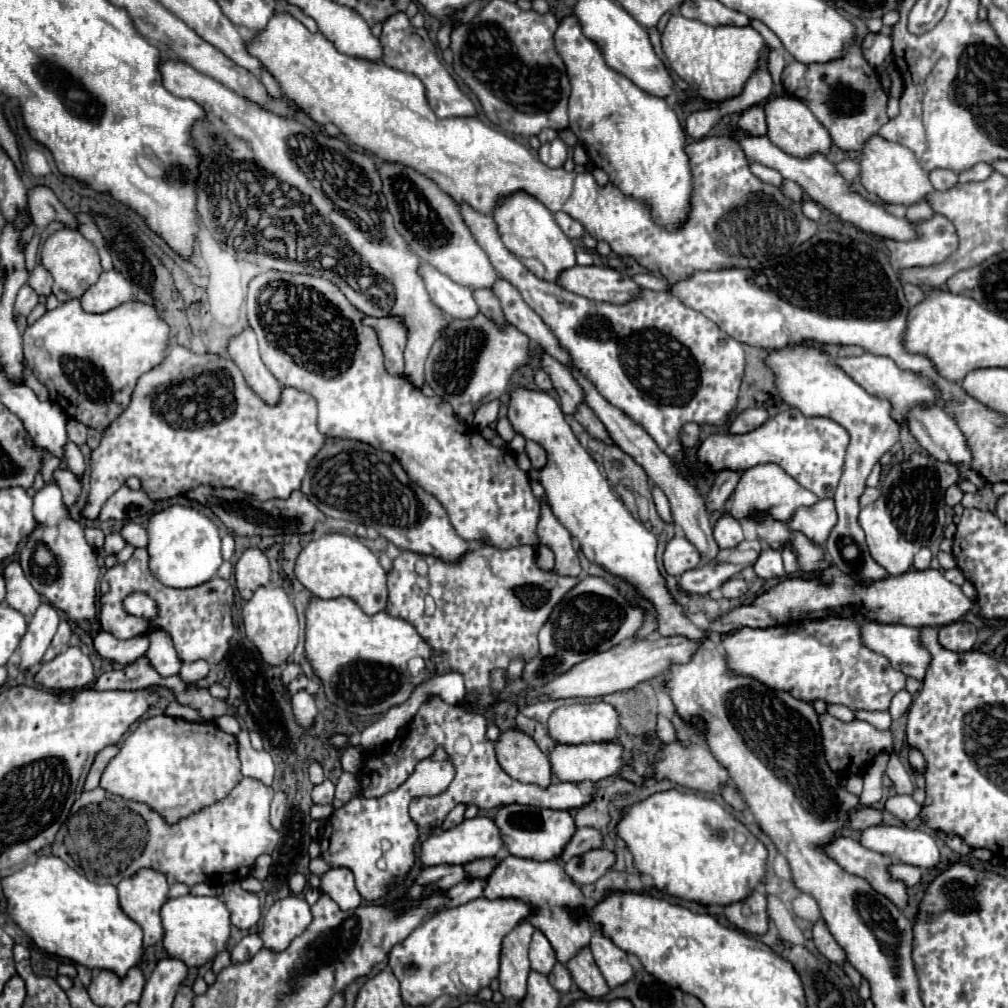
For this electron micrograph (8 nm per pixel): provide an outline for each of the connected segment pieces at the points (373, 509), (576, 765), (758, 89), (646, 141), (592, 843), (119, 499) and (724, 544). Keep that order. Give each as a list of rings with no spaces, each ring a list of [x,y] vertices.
[[[326,438],[320,452],[308,462],[300,490],[326,518],[372,526],[402,550],[436,556],[444,562],[456,562],[470,550],[468,542],[452,528],[440,502],[416,486],[392,454],[364,442]]]
[[[600,742],[600,744],[556,744],[550,752],[552,772],[562,782],[598,782],[612,776],[624,764],[624,746],[618,742]]]
[[[764,46],[760,62],[758,62],[758,68],[746,80],[740,96],[734,96],[734,98],[728,98],[728,100],[720,102],[722,114],[742,112],[742,110],[754,106],[754,104],[762,102],[766,96],[770,96],[770,92],[772,92],[772,80],[768,80],[770,78],[770,74],[768,74],[768,52],[770,52],[770,48]]]
[[[574,16],[560,22],[556,48],[572,84],[568,104],[570,130],[578,136],[590,162],[602,168],[624,196],[642,202],[658,226],[666,230],[680,228],[690,216],[694,186],[684,152],[686,134],[676,112],[664,98],[646,94],[628,78],[608,68],[600,48],[582,34]]]
[[[578,828],[558,856],[558,862],[568,862],[572,856],[582,856],[594,848],[602,848],[602,834],[594,828]]]
[[[122,486],[118,492],[114,492],[106,504],[100,510],[100,520],[134,520],[140,516],[150,516],[156,508],[156,500],[152,500],[150,496],[146,496],[146,492],[142,490],[130,490],[126,486]]]
[[[722,514],[714,526],[714,540],[720,548],[734,548],[734,544],[742,542],[742,526],[730,514]]]

